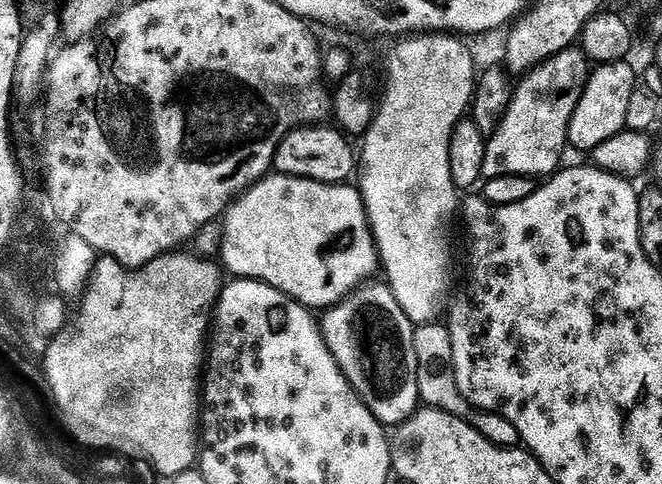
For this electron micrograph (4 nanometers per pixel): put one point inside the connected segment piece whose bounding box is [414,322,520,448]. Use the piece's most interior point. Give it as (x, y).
(437, 386)

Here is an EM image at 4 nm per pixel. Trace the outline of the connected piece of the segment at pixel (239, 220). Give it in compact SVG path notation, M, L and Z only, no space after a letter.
M265 176L239 197L222 217L223 267L227 271L229 268L233 277L269 284L309 310L335 309L339 300L347 301L361 285L371 281L381 263L368 212L364 209L364 197L355 187L348 187L352 186L347 183L320 184L317 180L302 180L299 176Z

